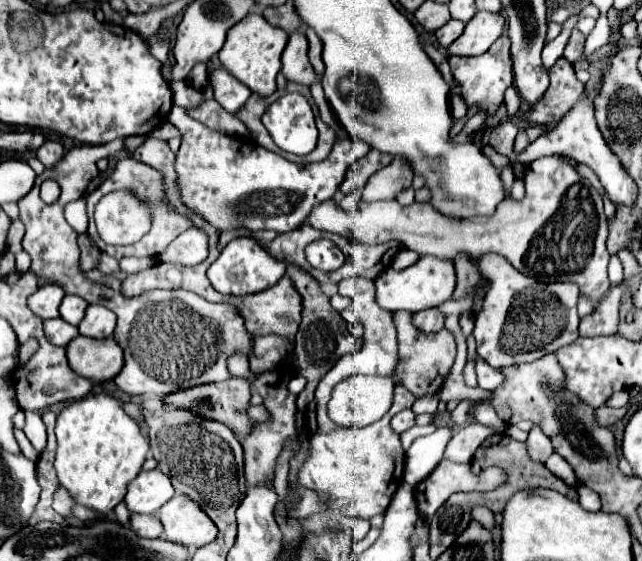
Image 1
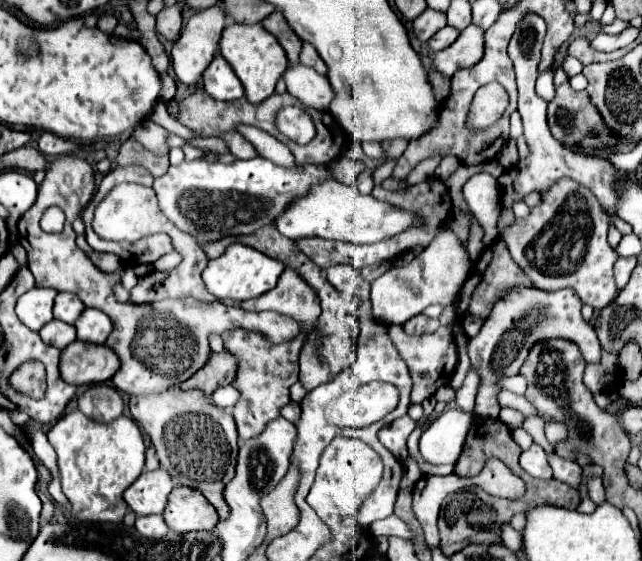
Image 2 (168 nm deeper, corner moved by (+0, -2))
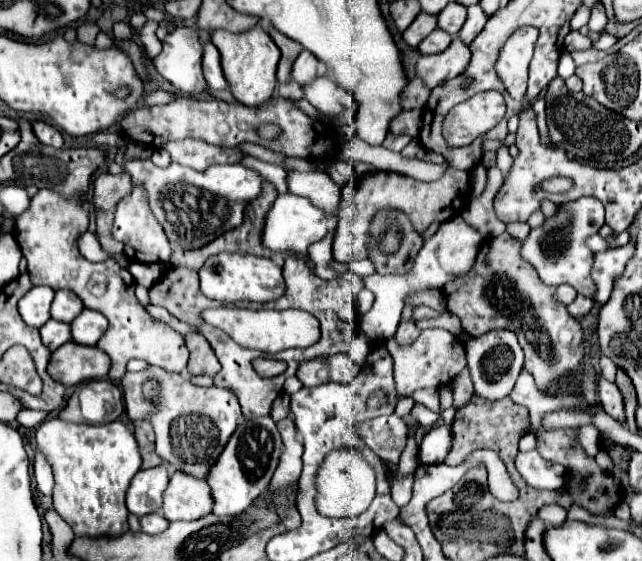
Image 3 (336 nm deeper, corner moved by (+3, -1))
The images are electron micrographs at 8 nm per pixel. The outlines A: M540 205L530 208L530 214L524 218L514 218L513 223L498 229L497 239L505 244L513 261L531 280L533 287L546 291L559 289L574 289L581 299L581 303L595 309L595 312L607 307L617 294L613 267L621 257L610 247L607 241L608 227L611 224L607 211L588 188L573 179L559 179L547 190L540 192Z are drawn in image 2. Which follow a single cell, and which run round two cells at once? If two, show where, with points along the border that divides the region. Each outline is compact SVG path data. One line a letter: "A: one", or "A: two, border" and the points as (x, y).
A: one

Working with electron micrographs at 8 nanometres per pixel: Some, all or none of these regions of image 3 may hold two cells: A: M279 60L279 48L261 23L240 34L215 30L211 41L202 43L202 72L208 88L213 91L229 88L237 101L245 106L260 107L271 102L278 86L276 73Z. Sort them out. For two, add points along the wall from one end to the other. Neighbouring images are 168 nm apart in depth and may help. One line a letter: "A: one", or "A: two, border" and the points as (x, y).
A: two, border (210, 42), (219, 52), (220, 66), (228, 87)

